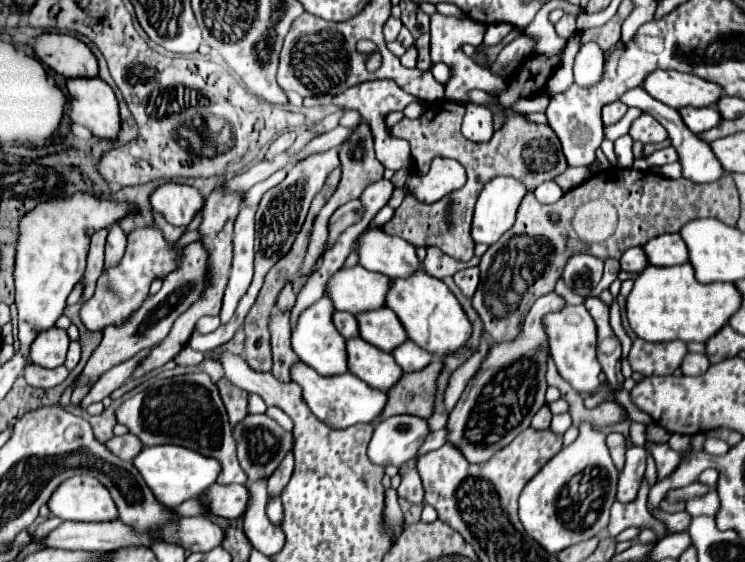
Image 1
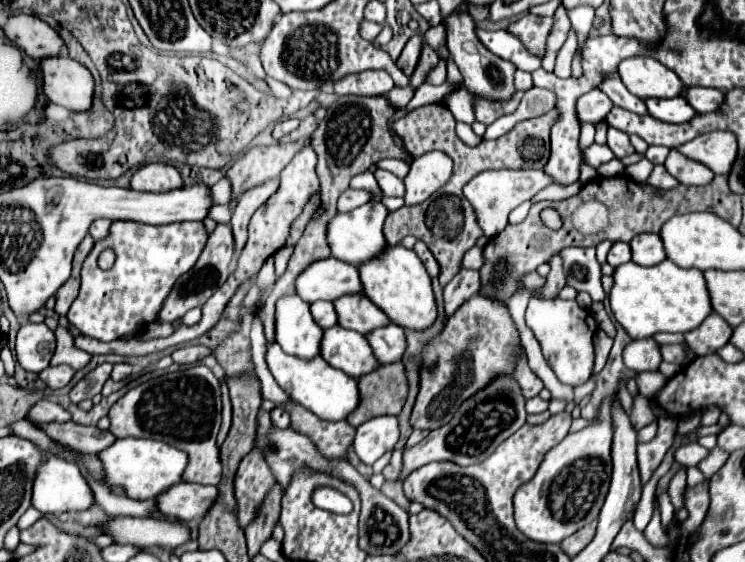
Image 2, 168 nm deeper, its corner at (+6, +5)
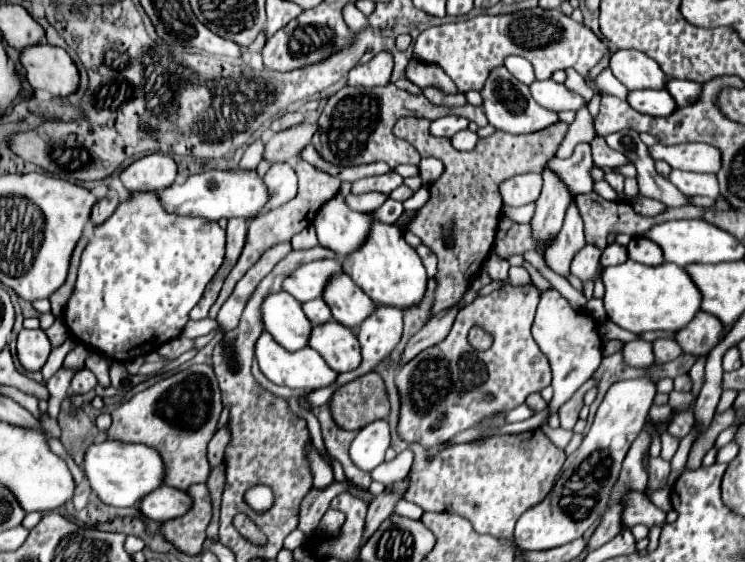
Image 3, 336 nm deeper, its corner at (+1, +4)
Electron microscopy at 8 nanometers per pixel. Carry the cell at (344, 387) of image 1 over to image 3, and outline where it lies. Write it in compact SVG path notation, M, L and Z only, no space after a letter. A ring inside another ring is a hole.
M263 333L255 345L255 357L259 361L259 367L263 371L263 375L277 383L277 385L285 385L285 387L291 387L291 389L307 389L307 391L313 391L313 389L323 389L323 387L329 387L329 385L335 385L339 373L333 373L333 369L325 363L325 359L321 359L321 355L311 349L311 347L305 347L297 353L289 353L287 349L283 349L269 333Z

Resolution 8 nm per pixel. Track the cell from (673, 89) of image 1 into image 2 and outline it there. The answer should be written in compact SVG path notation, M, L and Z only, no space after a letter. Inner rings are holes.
M632 56L622 60L618 76L638 98L674 98L686 88L670 68L652 56Z

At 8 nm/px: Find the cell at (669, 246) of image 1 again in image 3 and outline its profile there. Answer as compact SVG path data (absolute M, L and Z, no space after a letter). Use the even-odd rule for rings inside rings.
M633 237L627 245L629 259L643 263L643 265L661 265L663 263L663 251L661 247L647 239L647 237Z

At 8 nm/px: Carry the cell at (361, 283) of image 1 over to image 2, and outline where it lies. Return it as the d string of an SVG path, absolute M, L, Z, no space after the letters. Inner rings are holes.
M324 258L312 262L300 276L296 278L296 294L304 302L316 300L336 300L346 294L360 294L362 282L354 264Z

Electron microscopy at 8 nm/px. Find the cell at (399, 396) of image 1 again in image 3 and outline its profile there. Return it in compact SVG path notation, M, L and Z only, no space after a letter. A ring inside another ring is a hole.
M375 371L339 387L331 399L335 423L349 431L363 429L377 419L387 419L389 411L387 389L381 375Z

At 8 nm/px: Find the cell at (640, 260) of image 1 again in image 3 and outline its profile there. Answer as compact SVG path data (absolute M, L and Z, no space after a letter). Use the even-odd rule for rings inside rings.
M611 243L603 249L603 255L601 255L601 265L603 267L609 267L609 265L621 265L625 263L629 257L627 257L627 247L623 245L617 245L617 243Z

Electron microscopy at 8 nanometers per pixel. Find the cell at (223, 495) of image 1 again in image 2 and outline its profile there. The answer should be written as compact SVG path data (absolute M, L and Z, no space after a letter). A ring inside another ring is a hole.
M180 482L156 496L156 508L166 518L176 520L200 520L208 512L216 498L216 486Z

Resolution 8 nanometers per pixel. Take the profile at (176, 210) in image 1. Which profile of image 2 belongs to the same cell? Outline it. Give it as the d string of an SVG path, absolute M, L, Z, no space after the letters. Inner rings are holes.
M164 162L142 164L130 178L130 188L142 192L168 192L182 186L184 184L178 170Z

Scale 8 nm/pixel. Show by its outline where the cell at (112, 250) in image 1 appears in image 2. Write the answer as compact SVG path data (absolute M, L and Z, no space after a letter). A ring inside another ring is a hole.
M100 218L100 220L94 220L94 222L92 222L92 228L90 228L88 232L90 232L90 236L92 236L94 240L102 240L102 238L108 234L108 226L110 226L110 220Z

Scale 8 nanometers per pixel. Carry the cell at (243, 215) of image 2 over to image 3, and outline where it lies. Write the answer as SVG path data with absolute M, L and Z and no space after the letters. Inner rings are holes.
M291 163L271 165L271 169L263 177L263 183L269 191L269 199L263 207L265 211L273 209L273 205L283 205L285 201L293 199L297 193L297 175Z

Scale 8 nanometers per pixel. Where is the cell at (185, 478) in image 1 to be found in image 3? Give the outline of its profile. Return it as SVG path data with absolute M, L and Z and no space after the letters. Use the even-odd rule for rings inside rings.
M103 441L95 443L85 453L85 477L91 483L91 489L99 499L113 507L131 507L137 505L143 497L163 485L167 465L161 453L143 443L125 443L125 441Z

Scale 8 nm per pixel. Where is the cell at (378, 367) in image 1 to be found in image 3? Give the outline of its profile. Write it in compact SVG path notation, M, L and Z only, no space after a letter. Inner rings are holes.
M329 321L313 327L309 347L313 347L337 373L353 371L361 365L361 347L353 329Z

